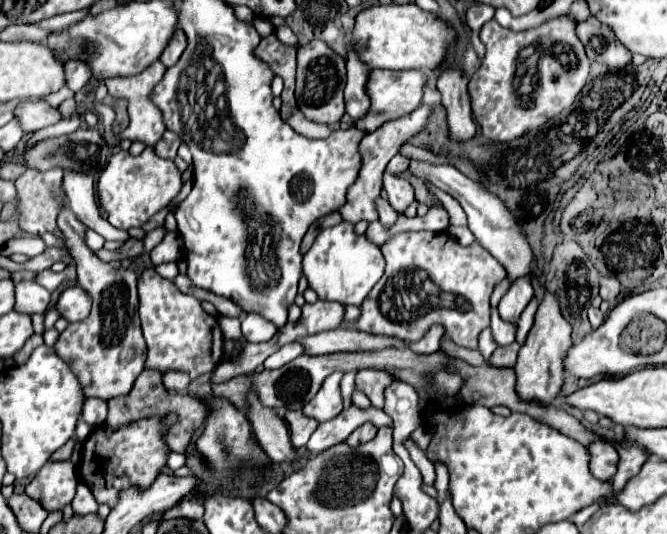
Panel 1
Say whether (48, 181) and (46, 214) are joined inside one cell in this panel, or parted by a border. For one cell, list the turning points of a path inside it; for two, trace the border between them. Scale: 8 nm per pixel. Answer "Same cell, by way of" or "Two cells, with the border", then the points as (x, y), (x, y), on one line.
Same cell, by way of (44, 198)

